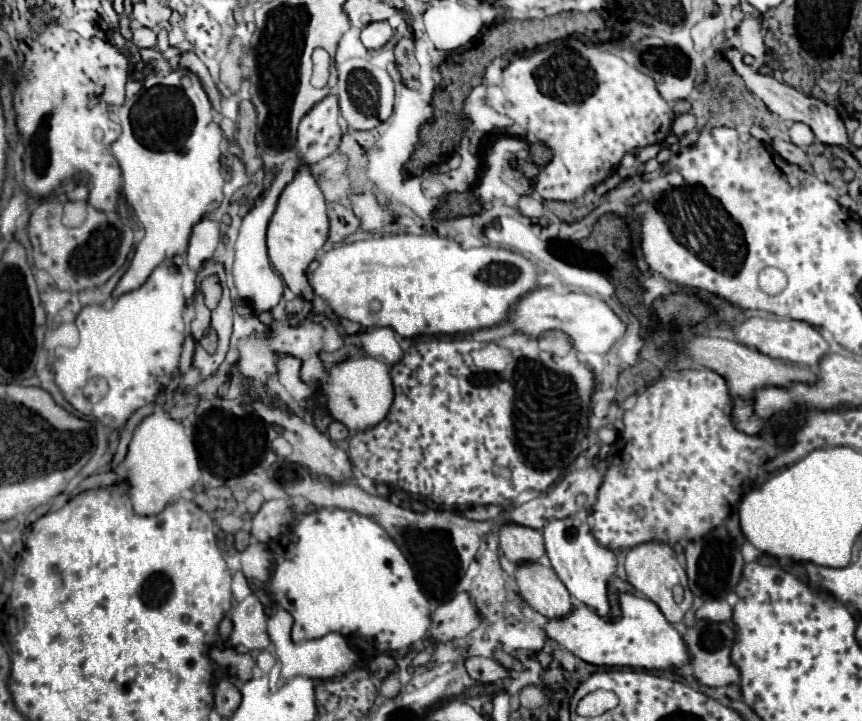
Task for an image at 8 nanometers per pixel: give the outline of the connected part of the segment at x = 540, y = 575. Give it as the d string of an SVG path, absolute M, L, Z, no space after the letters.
M539 562L517 564L515 584L529 606L545 618L563 618L573 608L565 584L551 568L545 568Z

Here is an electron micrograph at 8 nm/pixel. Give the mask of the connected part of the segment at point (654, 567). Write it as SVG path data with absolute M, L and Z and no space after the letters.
M647 542L631 548L627 552L627 580L633 584L635 590L639 590L643 596L653 600L665 618L669 622L681 622L685 612L691 608L691 590L687 586L687 576L683 566L679 564L675 552L667 544L657 544L657 542Z

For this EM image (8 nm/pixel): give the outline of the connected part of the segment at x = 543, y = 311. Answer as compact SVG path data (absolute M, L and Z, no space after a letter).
M537 288L529 292L515 304L507 324L531 338L539 338L549 330L565 332L577 352L599 352L605 354L625 334L625 324L615 316L615 312L601 300L587 294L557 294L551 288Z

